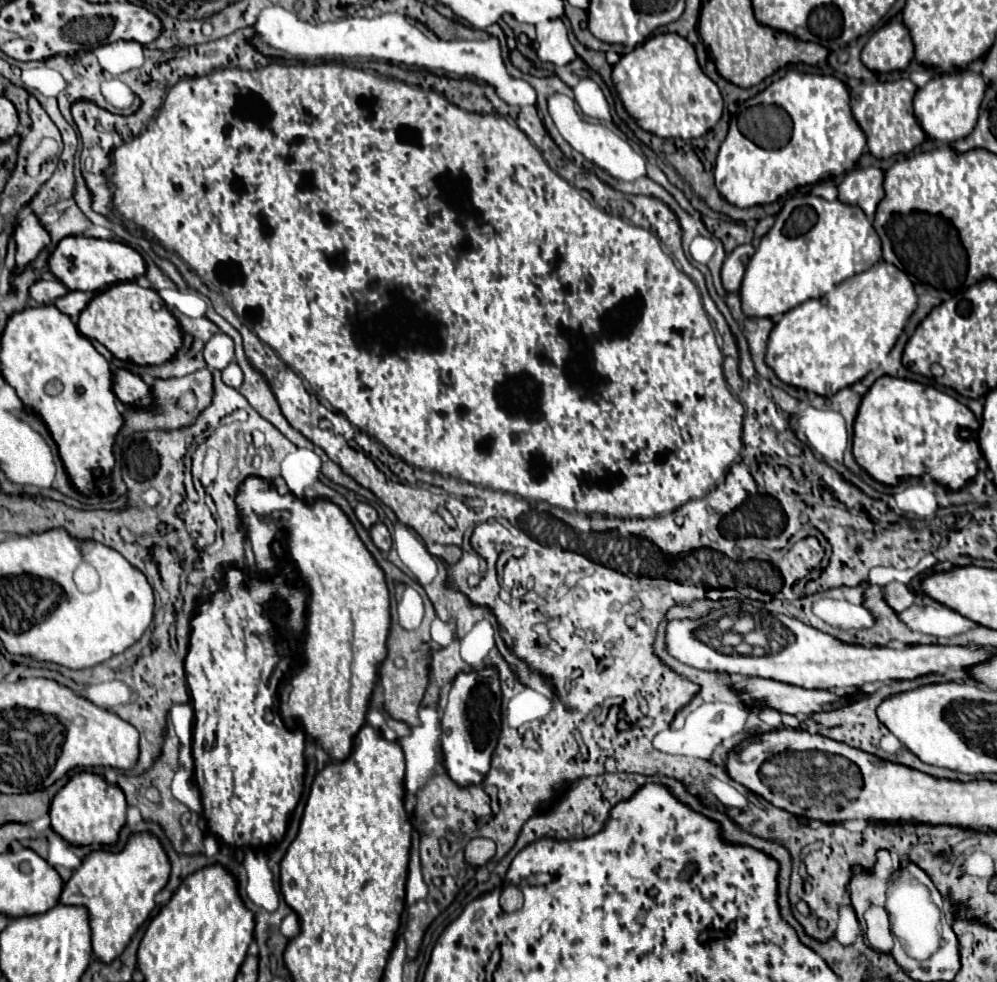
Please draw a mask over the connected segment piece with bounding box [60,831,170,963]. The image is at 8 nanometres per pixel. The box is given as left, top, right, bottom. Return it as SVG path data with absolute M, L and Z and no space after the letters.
M138 831L128 837L120 853L102 849L92 851L72 873L60 901L88 907L94 955L104 959L104 963L110 963L124 951L138 927L150 917L150 911L156 907L156 895L166 887L168 879L170 859L164 845L152 831Z

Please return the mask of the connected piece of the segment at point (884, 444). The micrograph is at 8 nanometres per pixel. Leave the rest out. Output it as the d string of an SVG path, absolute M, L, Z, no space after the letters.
M880 377L870 391L864 395L856 423L854 423L854 457L862 469L868 471L880 483L896 485L904 477L926 477L938 481L950 489L964 487L976 475L976 461L980 457L980 447L976 441L978 421L974 413L956 401L954 397L938 391L936 387L922 385L898 377Z

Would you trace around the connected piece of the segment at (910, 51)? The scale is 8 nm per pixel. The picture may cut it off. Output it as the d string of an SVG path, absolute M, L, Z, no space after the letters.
M891 20L882 25L862 49L862 63L870 71L900 71L914 59L914 43L902 21Z

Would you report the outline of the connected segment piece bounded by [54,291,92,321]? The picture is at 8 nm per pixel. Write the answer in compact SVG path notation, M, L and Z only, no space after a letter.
M68 291L68 295L64 295L64 299L56 299L56 307L70 315L74 321L78 321L78 315L88 307L88 303L92 301L92 293L84 293L84 291Z

